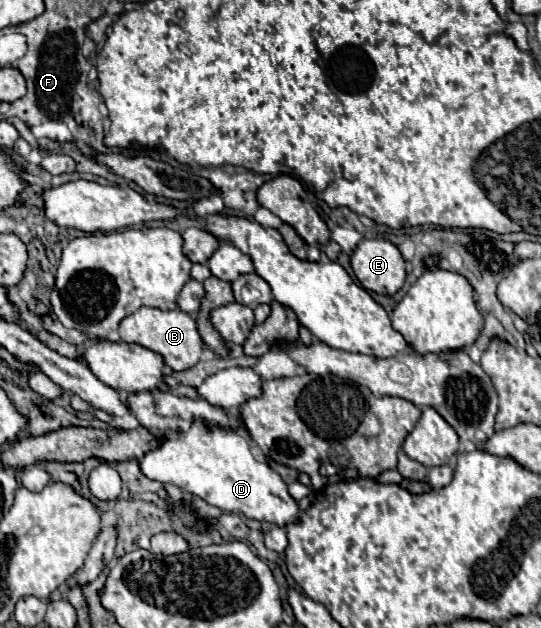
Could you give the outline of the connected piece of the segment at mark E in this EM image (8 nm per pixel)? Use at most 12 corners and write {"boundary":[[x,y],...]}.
{"boundary":[[362,239],[352,269],[364,289],[394,295],[406,261],[386,239]]}

